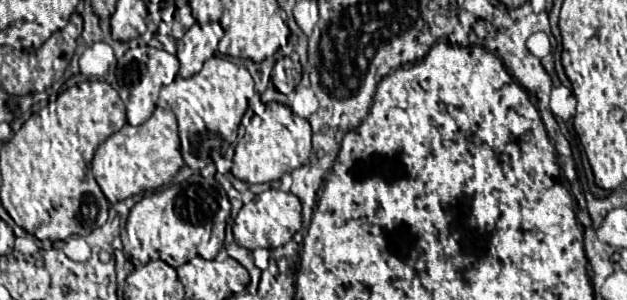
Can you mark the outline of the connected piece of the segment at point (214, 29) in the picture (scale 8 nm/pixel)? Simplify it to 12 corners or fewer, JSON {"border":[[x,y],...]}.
{"border":[[195,23],[177,41],[179,75],[197,75],[215,55],[224,31]]}

